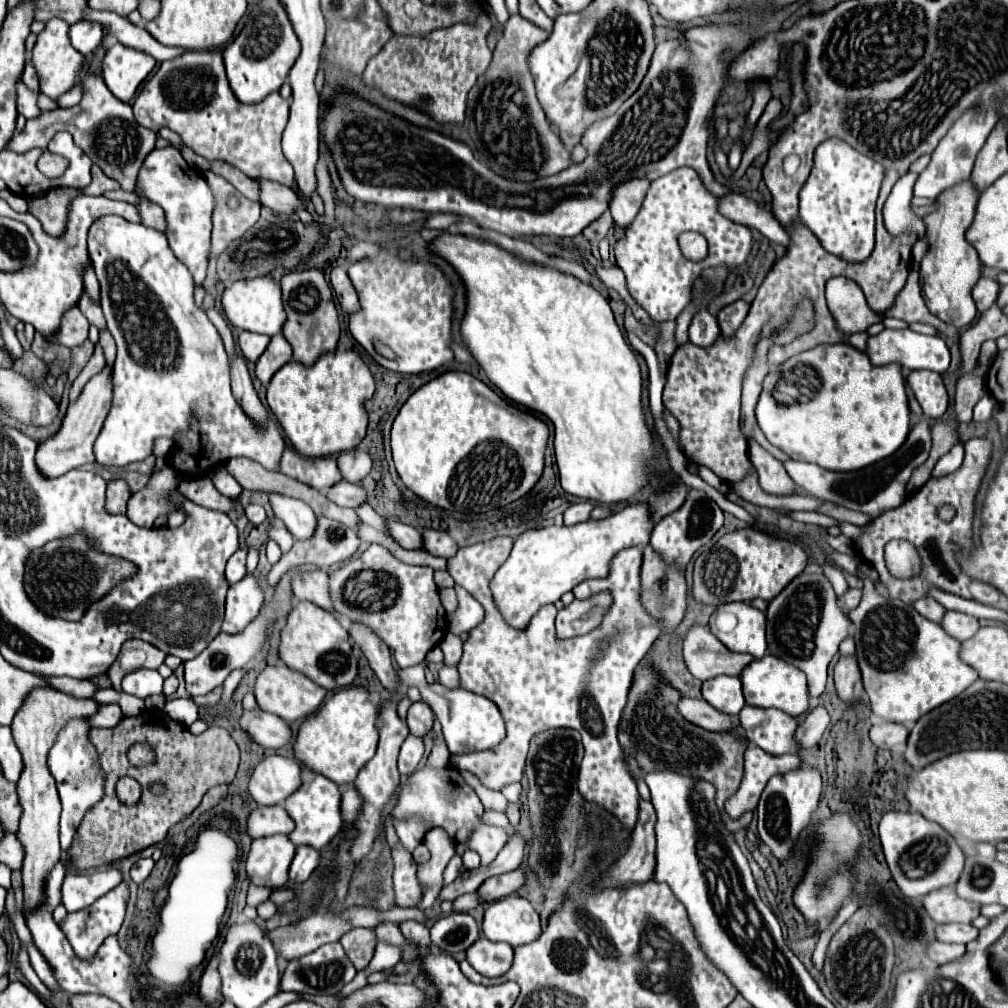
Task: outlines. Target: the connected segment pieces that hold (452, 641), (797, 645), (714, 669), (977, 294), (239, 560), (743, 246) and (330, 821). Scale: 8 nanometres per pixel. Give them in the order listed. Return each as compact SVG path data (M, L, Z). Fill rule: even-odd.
M446 634L444 640L440 642L440 648L444 652L444 664L458 664L460 656L462 656L462 640L456 634Z
M802 572L768 604L766 610L768 652L800 668L808 676L808 692L812 698L818 698L824 692L828 664L838 652L840 642L850 636L852 622L836 600L834 588L824 574Z
M694 624L684 636L684 662L694 678L710 680L720 674L740 676L754 658L730 652L710 630L710 626Z
M980 278L974 288L972 288L972 298L976 302L976 308L978 312L984 312L988 310L996 298L998 298L998 290L1000 290L1000 284L992 278Z
M238 550L234 552L234 556L228 560L226 564L226 580L230 584L236 584L238 580L242 580L246 576L246 554L248 550Z
M689 167L676 169L652 182L644 204L624 236L616 242L616 264L626 274L630 296L650 314L654 322L676 320L692 300L692 286L706 266L738 268L752 252L754 236L750 228L720 214L720 198L708 192L697 173ZM682 232L698 232L708 240L708 256L702 262L686 260L678 246Z
M316 774L312 782L304 782L292 796L288 796L288 800L284 802L286 812L290 814L290 818L296 822L294 832L290 834L290 840L300 846L300 844L308 844L316 850L326 848L334 836L342 830L342 810L340 810L340 802L342 802L342 794L338 790L338 786L328 780L322 774Z

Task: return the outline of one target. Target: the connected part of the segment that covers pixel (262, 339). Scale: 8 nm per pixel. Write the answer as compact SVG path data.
M240 332L240 338L238 338L240 350L242 350L244 358L250 362L256 362L262 356L268 342L270 342L270 336L254 334L254 332Z

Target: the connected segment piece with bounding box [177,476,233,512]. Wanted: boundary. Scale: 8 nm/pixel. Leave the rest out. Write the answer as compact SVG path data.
M210 477L184 478L177 487L177 491L198 506L211 510L228 512L232 506L232 499L223 496L216 490Z

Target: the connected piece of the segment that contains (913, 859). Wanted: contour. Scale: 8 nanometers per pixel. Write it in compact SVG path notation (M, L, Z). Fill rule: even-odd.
M886 812L880 820L880 840L888 868L904 896L922 898L932 890L954 886L956 880L960 880L960 872L964 870L966 860L964 852L956 840L944 832L944 828L926 820L924 816L912 812ZM902 866L906 866L910 874L904 872Z

